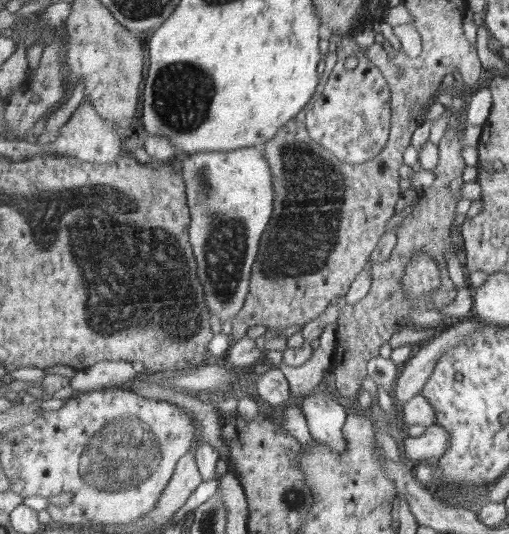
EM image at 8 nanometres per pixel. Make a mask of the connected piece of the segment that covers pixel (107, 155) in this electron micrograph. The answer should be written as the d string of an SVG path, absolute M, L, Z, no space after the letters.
M83 100L61 128L56 140L49 142L45 150L46 154L48 150L52 150L55 156L73 157L80 162L106 164L116 161L120 155L124 154L122 143L123 138L117 128L94 110L94 104L90 100Z

